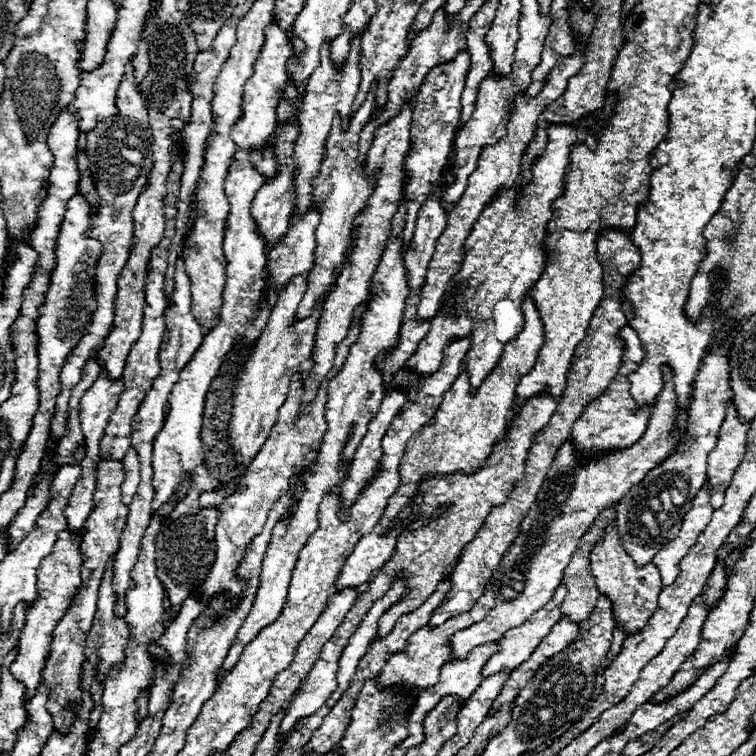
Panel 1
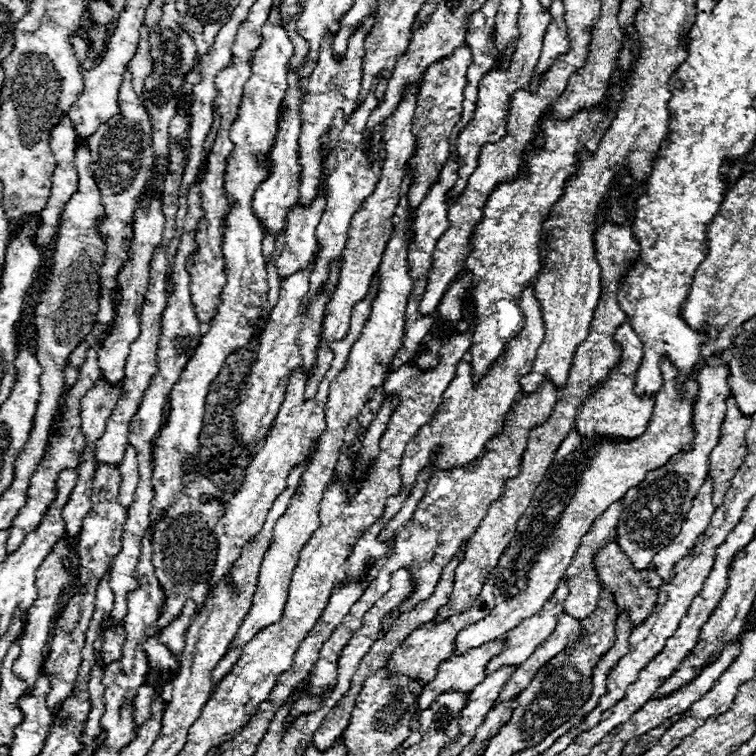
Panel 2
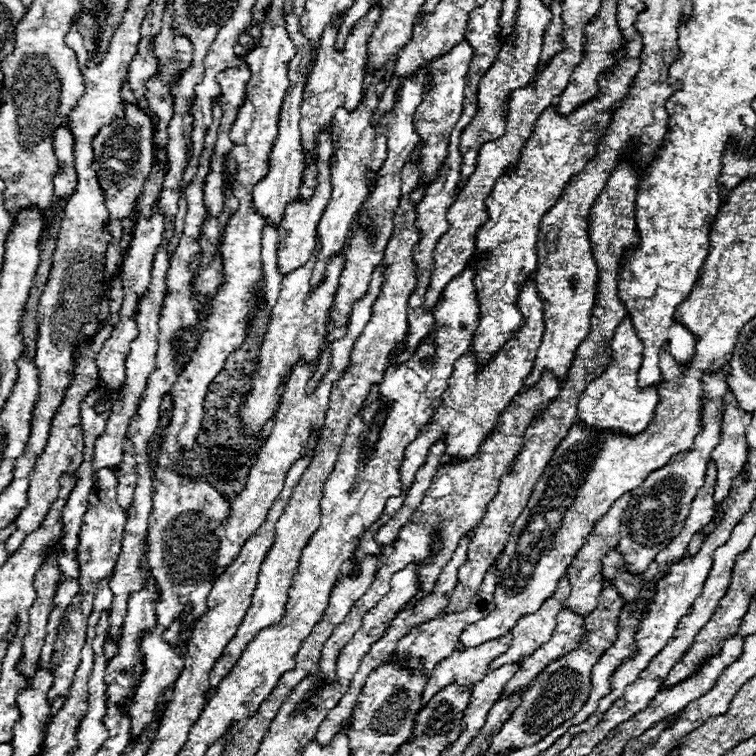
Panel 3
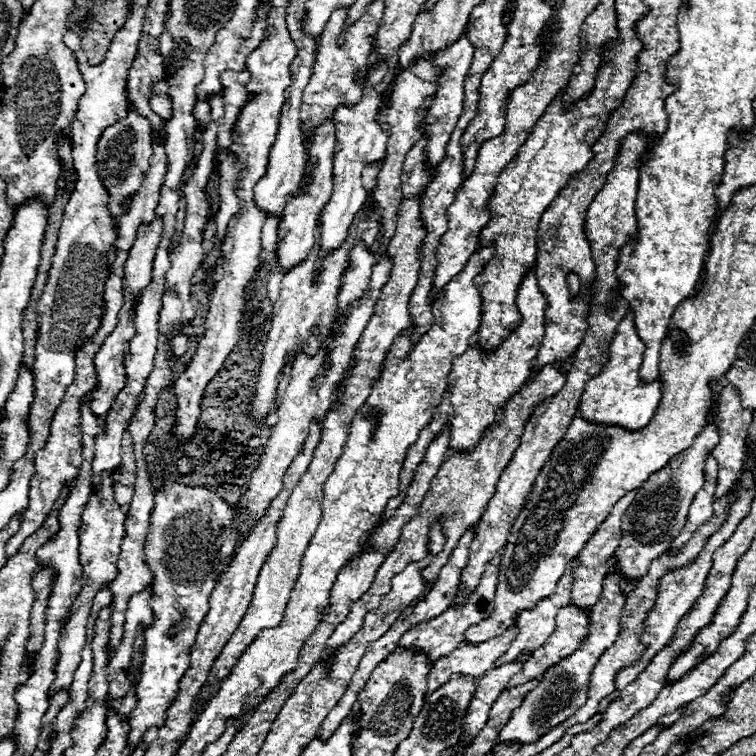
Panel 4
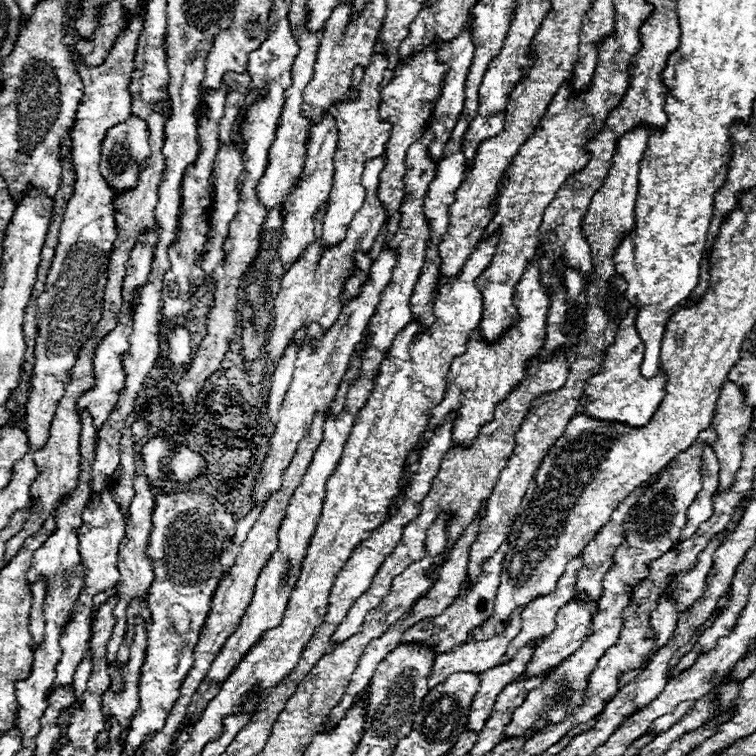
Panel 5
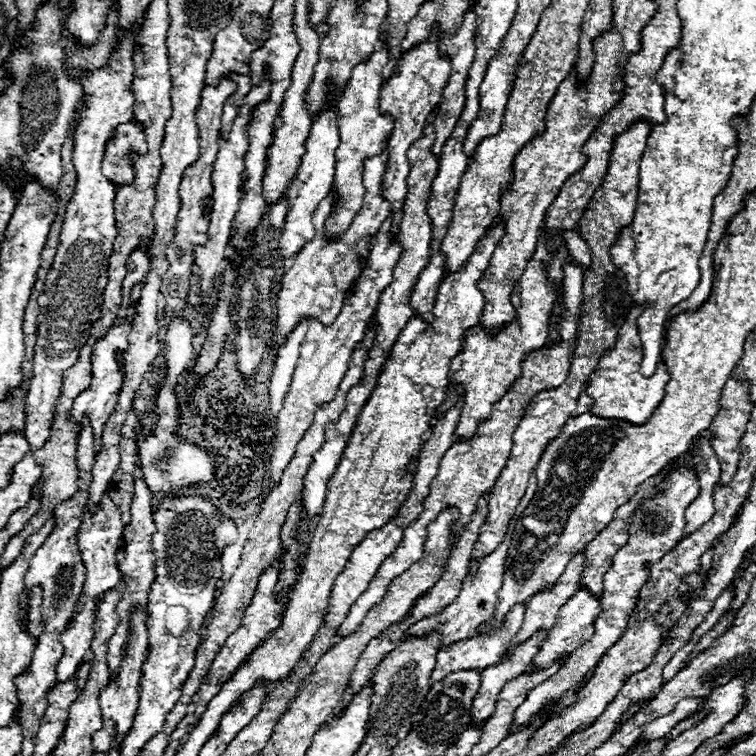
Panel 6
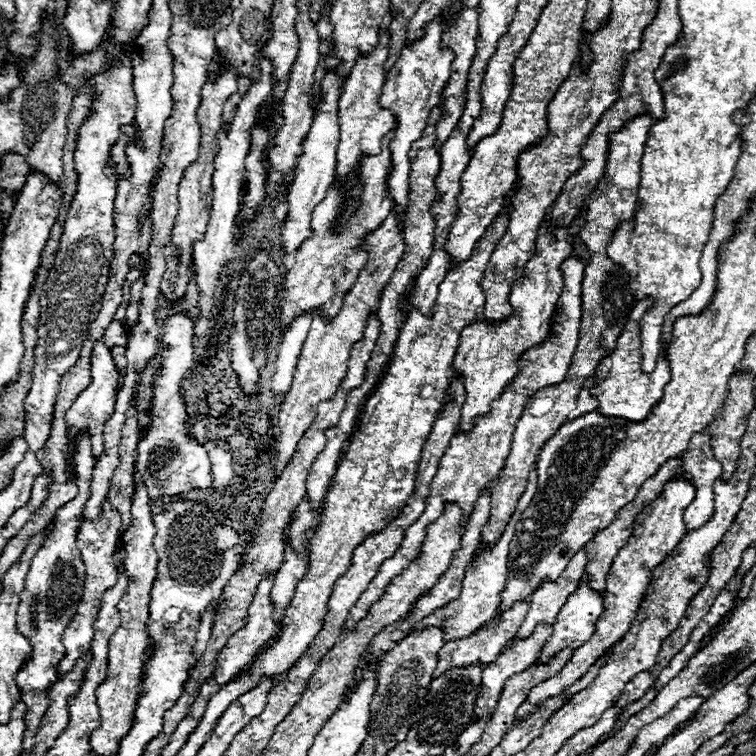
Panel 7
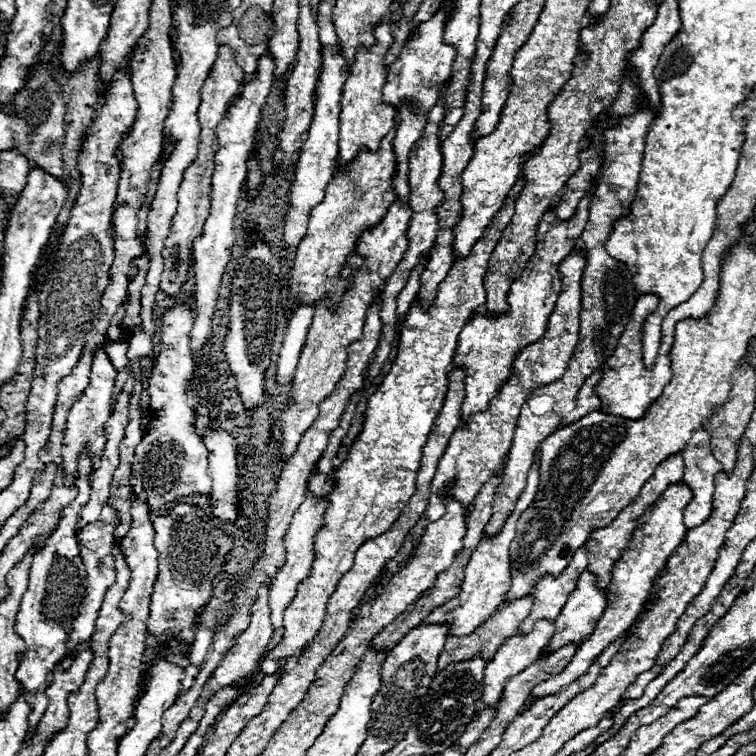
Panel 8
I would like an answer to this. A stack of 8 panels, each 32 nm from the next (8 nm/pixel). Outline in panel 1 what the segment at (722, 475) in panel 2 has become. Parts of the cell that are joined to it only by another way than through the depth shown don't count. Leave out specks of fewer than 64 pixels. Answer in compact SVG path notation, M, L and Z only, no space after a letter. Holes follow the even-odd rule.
M734 402L728 404L726 418L718 432L718 444L708 456L708 482L712 484L712 508L720 508L724 502L724 490L740 466L746 452L746 432L750 422L738 418Z

